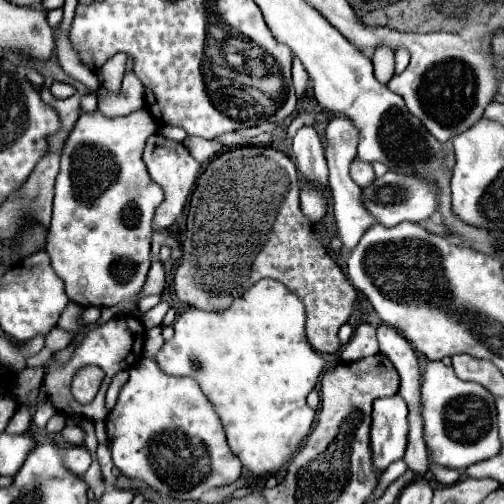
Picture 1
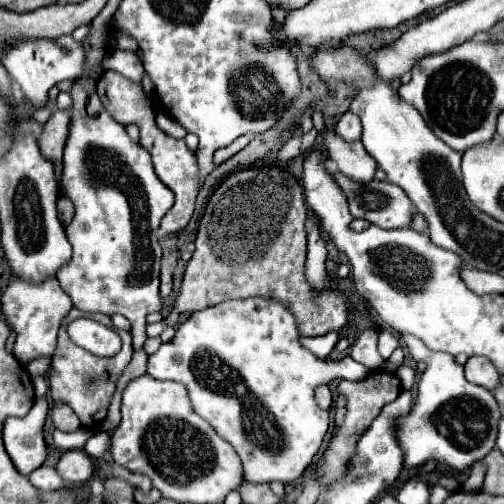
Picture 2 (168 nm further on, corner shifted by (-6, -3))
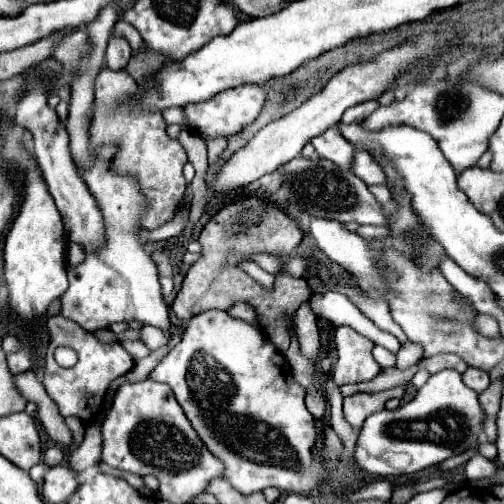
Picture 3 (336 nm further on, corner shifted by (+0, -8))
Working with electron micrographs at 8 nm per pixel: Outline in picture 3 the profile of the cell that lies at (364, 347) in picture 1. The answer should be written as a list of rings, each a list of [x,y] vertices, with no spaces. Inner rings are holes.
[[[350,326],[336,327],[333,335],[338,356],[333,366],[333,380],[338,386],[370,381],[380,372],[372,356],[372,340]]]

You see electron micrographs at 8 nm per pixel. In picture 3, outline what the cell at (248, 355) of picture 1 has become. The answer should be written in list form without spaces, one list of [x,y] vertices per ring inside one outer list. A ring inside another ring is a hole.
[[[208,310],[192,318],[180,344],[152,370],[152,380],[164,382],[176,394],[192,428],[198,432],[204,446],[224,464],[224,478],[242,494],[252,494],[274,486],[284,492],[308,494],[320,488],[328,478],[326,466],[312,454],[316,440],[316,426],[312,414],[306,410],[306,390],[292,378],[290,366],[274,348],[264,332],[252,324],[232,318],[222,310]]]

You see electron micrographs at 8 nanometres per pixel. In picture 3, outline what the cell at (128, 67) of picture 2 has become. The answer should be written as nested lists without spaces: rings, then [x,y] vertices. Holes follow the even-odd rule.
[[[110,36],[108,40],[108,48],[106,48],[106,66],[110,70],[122,70],[124,64],[128,64],[132,56],[130,44],[126,38],[118,38],[118,36]]]

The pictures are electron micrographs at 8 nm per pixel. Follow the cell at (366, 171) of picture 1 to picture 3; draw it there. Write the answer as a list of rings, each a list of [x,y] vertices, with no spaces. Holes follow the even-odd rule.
[[[334,126],[328,128],[324,134],[312,138],[312,146],[322,158],[332,160],[340,168],[350,168],[354,158],[354,146],[348,144],[348,140],[344,140],[344,136],[338,134]]]

